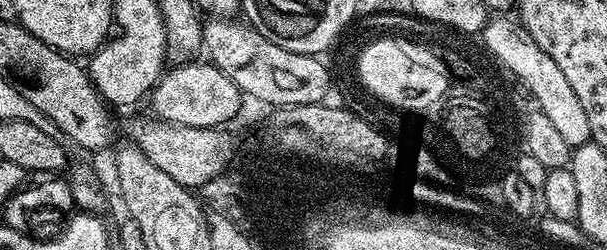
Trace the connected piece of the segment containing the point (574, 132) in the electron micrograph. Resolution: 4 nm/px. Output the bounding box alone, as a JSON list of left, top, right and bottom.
[482,16,591,148]

